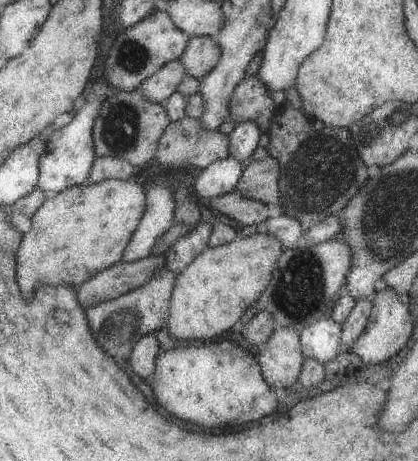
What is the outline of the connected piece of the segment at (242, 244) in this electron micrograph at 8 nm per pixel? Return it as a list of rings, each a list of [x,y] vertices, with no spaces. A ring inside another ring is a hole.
[[[265,232],[235,238],[233,242],[217,248],[207,246],[189,262],[189,266],[175,274],[167,322],[163,328],[175,340],[219,340],[219,334],[239,322],[245,308],[251,306],[265,290],[281,254],[281,242]]]

